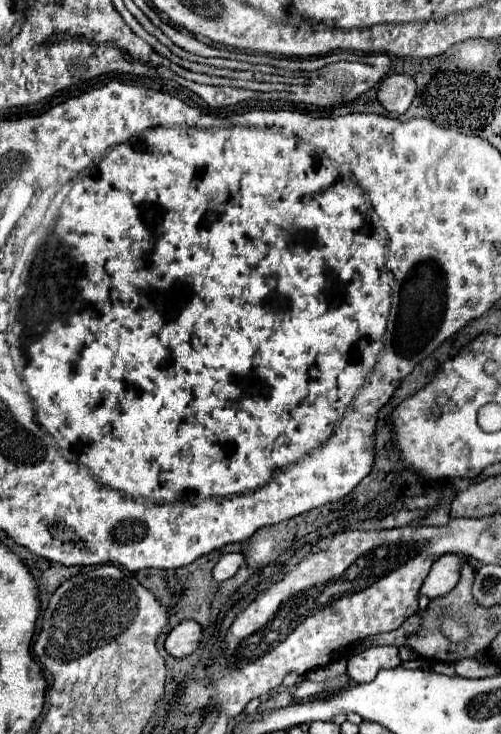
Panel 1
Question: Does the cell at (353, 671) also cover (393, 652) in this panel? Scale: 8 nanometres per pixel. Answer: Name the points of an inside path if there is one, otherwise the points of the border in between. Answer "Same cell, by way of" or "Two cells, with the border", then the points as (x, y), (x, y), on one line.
Same cell, by way of (354, 663), (363, 665), (371, 660)

